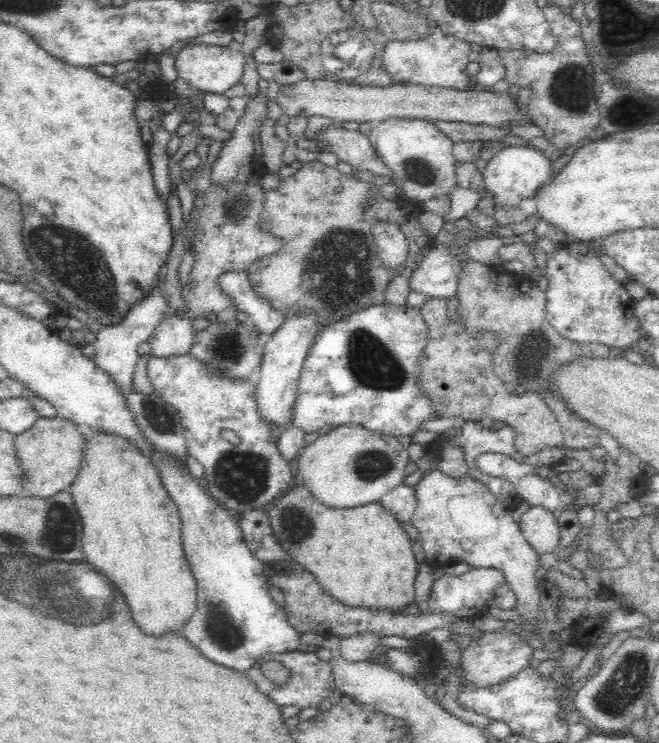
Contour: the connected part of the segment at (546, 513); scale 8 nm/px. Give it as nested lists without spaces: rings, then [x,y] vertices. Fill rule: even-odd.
[[[530,506],[526,514],[522,514],[520,530],[526,538],[526,542],[532,546],[532,550],[540,556],[554,554],[560,548],[560,524],[556,520],[556,514],[550,510],[544,510],[542,506]]]

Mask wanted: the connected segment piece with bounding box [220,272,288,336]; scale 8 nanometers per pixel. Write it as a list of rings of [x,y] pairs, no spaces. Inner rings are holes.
[[[228,272],[220,278],[220,284],[226,292],[232,294],[232,306],[236,306],[236,310],[240,312],[246,312],[250,316],[250,322],[264,336],[276,334],[284,326],[284,322],[288,322],[288,316],[284,316],[284,312],[272,308],[268,300],[264,300],[252,290],[246,272]]]

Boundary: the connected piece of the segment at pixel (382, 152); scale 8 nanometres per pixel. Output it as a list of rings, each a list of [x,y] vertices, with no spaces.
[[[390,116],[376,124],[376,128],[370,134],[370,142],[378,152],[380,160],[394,174],[404,200],[422,206],[434,196],[442,196],[442,194],[452,196],[456,188],[456,164],[458,164],[458,160],[452,156],[454,140],[444,136],[428,120]]]

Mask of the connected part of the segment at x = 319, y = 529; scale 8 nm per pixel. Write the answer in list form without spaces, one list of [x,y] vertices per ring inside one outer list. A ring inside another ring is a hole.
[[[296,484],[264,510],[268,514],[274,540],[282,546],[282,550],[292,558],[294,564],[312,572],[324,594],[336,598],[350,608],[372,608],[392,614],[400,614],[406,606],[414,604],[414,580],[418,574],[418,562],[412,554],[412,540],[400,526],[400,520],[380,502],[364,504],[360,508],[328,508],[316,502],[316,498],[306,488]],[[302,508],[316,508],[316,514],[314,510],[306,514],[302,512]]]

